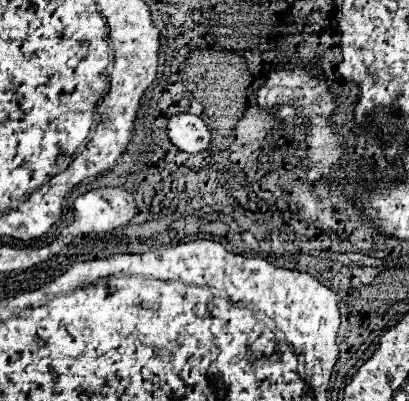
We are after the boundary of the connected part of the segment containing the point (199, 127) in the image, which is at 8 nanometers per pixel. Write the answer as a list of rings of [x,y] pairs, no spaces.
[[[179,114],[169,120],[171,142],[189,154],[197,154],[211,146],[211,132],[199,116]]]

